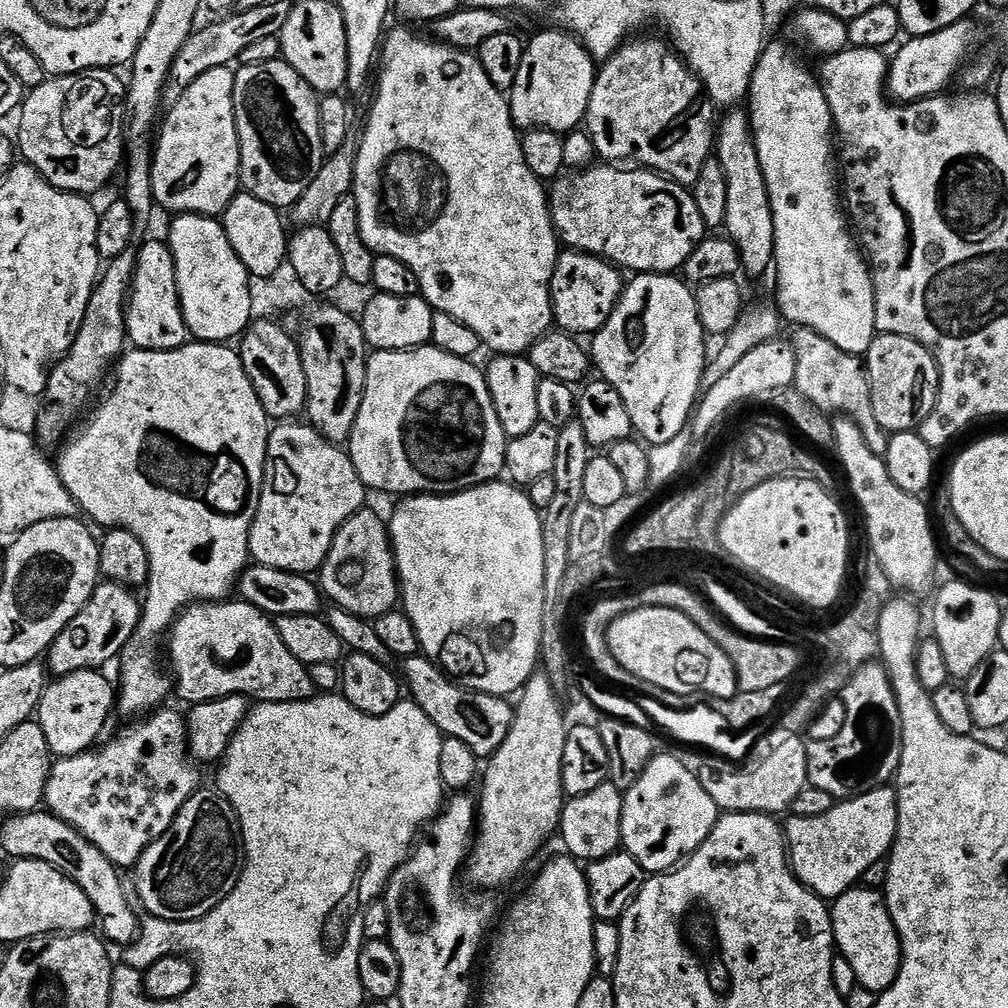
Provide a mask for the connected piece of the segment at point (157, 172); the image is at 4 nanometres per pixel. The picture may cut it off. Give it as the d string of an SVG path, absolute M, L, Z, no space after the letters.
M231 67L215 68L214 70L206 70L206 74L202 74L198 78L194 78L194 82L190 82L187 90L177 98L171 105L172 108L163 117L162 123L158 128L158 136L160 132L160 141L157 139L154 144L154 155L152 158L152 185L154 186L154 198L159 207L164 207L169 214L192 213L194 215L202 215L209 217L219 217L228 208L228 203L234 199L241 191L240 182L240 143L238 142L238 130L236 129L236 119L234 118L234 82L236 81L236 72Z

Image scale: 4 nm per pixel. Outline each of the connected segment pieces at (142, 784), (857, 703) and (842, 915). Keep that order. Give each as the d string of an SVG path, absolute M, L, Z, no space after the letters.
M157 707L151 714L129 723L132 725L122 729L109 744L101 743L76 756L59 757L53 763L46 782L43 807L52 815L62 818L62 822L69 824L76 832L81 832L120 870L135 866L146 846L170 830L178 810L182 810L184 803L202 788L200 772L195 768L197 765L188 750L185 717L168 707Z
M883 663L864 664L850 678L842 693L844 725L833 740L808 744L808 783L826 790L836 801L852 800L875 788L885 787L895 777L902 758L902 726L898 702Z
M857 886L836 897L830 908L832 939L839 955L850 962L859 987L877 994L886 991L900 973L900 935L890 918L883 891Z

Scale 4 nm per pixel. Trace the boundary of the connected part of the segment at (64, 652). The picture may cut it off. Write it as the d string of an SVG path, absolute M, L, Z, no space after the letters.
M97 583L84 609L66 625L62 634L58 634L58 638L48 647L47 671L53 677L59 678L75 672L103 669L103 664L108 664L111 660L113 663L140 625L142 600L136 595L135 591L129 590L123 584Z

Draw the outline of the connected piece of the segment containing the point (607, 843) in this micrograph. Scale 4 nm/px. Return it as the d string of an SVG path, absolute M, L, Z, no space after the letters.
M610 782L602 786L594 786L590 794L571 797L565 803L558 829L559 839L564 839L564 844L568 847L565 848L567 855L580 862L591 862L621 851L624 839L622 834L623 809L624 792Z

